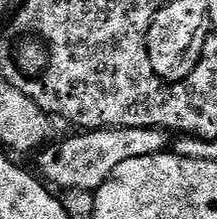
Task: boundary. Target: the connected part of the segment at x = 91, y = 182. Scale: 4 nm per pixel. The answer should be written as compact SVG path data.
M154 126L149 127L102 127L90 129L82 132L82 137L66 136L56 143L42 148L36 154L37 165L40 176L44 178L50 186L61 189L89 189L96 191L100 185L107 183L109 177L114 176L120 170L127 159L139 159L140 157L150 157L156 153L166 152L171 145L171 133L168 129L161 129Z

